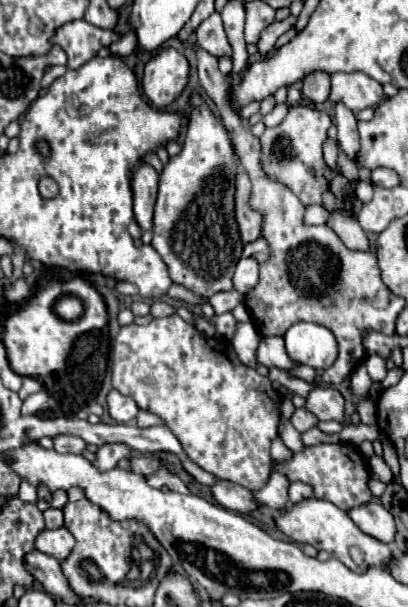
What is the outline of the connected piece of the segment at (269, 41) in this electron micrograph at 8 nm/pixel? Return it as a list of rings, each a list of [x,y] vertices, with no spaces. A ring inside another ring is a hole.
[[[287,16],[283,22],[273,22],[269,28],[265,28],[259,36],[259,42],[257,42],[257,48],[259,48],[259,54],[265,56],[269,50],[273,50],[277,38],[281,34],[285,34],[291,26],[295,24],[295,16]]]

